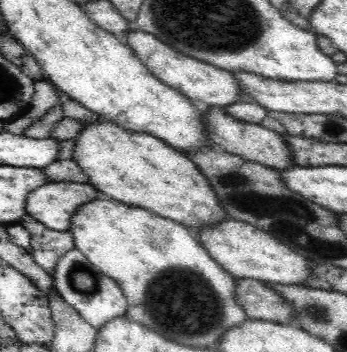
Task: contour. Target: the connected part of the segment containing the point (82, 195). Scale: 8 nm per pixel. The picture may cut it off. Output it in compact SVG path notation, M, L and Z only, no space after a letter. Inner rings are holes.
M46 182L26 198L26 214L53 231L70 230L70 218L82 204L104 198L89 182Z

